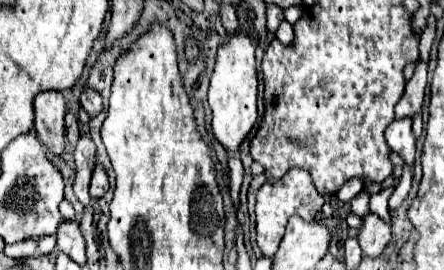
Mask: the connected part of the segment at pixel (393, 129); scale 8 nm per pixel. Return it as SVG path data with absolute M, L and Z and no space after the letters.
M400 118L394 120L386 128L386 142L390 148L400 154L408 166L414 164L414 152L416 152L416 138L412 134L412 118Z

